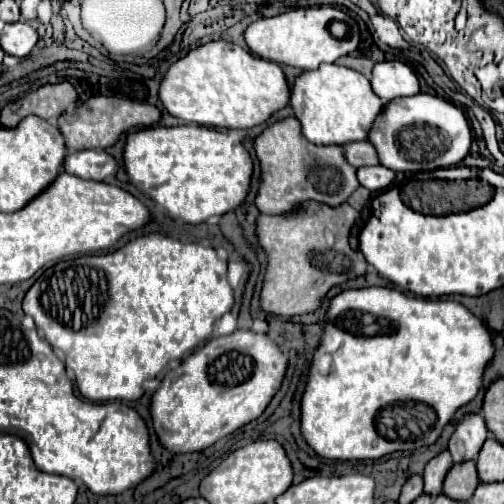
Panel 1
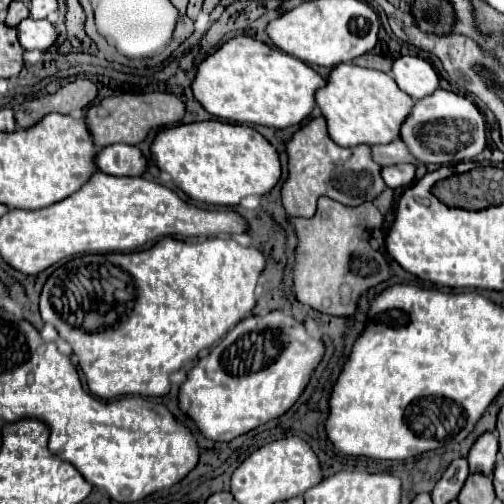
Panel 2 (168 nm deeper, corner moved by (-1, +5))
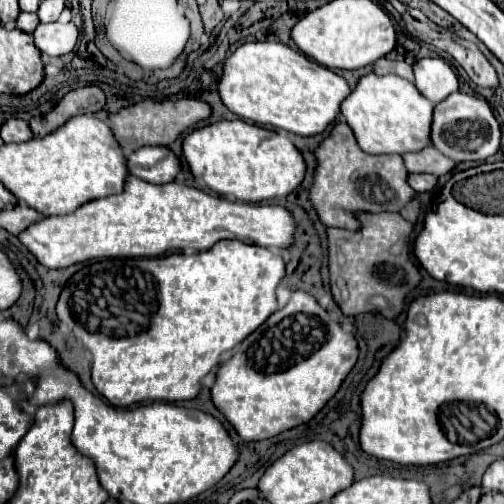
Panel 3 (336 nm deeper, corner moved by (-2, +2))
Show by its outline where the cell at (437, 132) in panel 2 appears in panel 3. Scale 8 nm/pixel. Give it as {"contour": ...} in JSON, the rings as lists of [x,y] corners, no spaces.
{"contour":[[[457,91],[451,93],[445,101],[437,103],[433,113],[431,143],[435,149],[439,149],[441,153],[455,161],[483,161],[499,151],[501,125],[485,99]]]}

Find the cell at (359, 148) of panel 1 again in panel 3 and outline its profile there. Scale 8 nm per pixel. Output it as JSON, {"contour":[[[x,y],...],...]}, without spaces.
{"contour":[[[433,147],[421,149],[417,153],[405,153],[403,159],[409,173],[433,173],[437,177],[453,171],[457,165],[457,161],[451,161],[451,157],[437,153],[437,149]]]}

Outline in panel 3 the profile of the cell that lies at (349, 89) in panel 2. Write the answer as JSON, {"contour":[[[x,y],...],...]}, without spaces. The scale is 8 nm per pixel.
{"contour":[[[369,73],[359,79],[353,93],[341,103],[341,113],[345,121],[351,125],[359,147],[371,155],[387,155],[387,153],[415,153],[423,147],[431,145],[431,121],[433,121],[433,103],[423,97],[415,85],[399,75],[375,75]]]}

